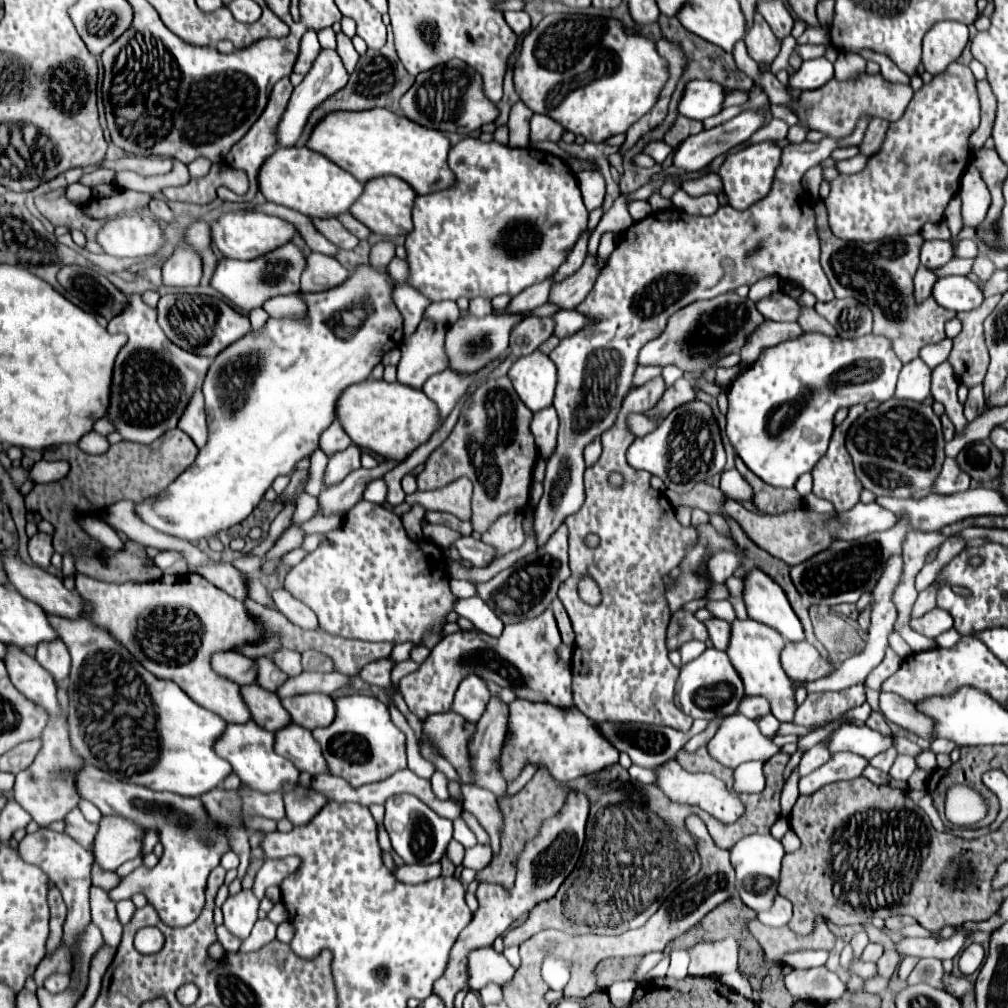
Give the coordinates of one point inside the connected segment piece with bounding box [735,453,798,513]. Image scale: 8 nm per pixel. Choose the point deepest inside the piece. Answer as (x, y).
(767, 499)

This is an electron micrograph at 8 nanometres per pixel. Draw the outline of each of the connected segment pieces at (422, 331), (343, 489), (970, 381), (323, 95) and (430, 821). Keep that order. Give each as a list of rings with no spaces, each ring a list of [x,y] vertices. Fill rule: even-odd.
[[[422,321],[414,337],[408,337],[400,345],[402,359],[398,363],[398,381],[402,385],[422,389],[430,375],[446,369],[446,353],[442,353],[444,333],[446,325]]]
[[[384,461],[376,469],[356,469],[338,485],[324,489],[318,495],[318,499],[322,501],[322,515],[330,515],[330,513],[338,513],[338,511],[346,513],[348,509],[352,509],[362,499],[362,489],[372,479],[384,477],[384,473],[388,473],[392,467],[396,467],[396,463]]]
[[[1000,295],[988,297],[980,305],[980,309],[958,315],[964,327],[962,327],[962,333],[954,339],[954,347],[950,351],[948,361],[952,363],[958,381],[968,387],[974,387],[984,381],[990,357],[984,343],[982,323],[994,311],[998,301],[1000,301]]]
[[[322,49],[322,53],[318,55],[318,59],[314,61],[310,73],[304,77],[304,81],[294,89],[290,101],[288,101],[288,107],[284,111],[284,115],[280,117],[278,125],[276,125],[276,141],[278,141],[278,147],[294,147],[308,123],[308,117],[310,113],[320,105],[324,103],[328,97],[332,97],[334,93],[338,93],[344,85],[348,83],[348,73],[342,69],[342,61],[338,57],[336,51],[330,51],[330,49]]]
[[[398,795],[386,801],[384,827],[390,835],[394,851],[404,859],[404,863],[434,863],[446,853],[452,839],[452,821],[436,815],[414,795]]]

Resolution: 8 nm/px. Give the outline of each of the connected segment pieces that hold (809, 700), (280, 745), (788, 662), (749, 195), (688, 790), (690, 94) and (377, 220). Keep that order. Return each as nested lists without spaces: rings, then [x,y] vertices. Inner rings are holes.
[[[854,685],[844,691],[824,691],[824,693],[808,693],[804,703],[796,709],[794,723],[798,725],[816,725],[832,721],[844,715],[848,709],[862,705],[866,701],[864,685]]]
[[[290,725],[286,733],[278,733],[274,749],[278,755],[290,759],[298,771],[306,771],[312,777],[320,773],[330,773],[320,745],[314,741],[312,733],[308,729],[302,729],[300,725]]]
[[[802,641],[800,645],[786,643],[782,651],[782,667],[790,679],[798,683],[810,683],[826,675],[832,675],[838,665],[830,659],[824,659],[816,647]]]
[[[762,141],[746,147],[744,151],[728,155],[718,171],[724,185],[724,193],[728,197],[728,205],[744,211],[750,205],[754,205],[754,201],[764,199],[772,189],[772,181],[780,165],[780,157],[782,157],[782,149],[776,145],[776,141]]]
[[[668,761],[664,767],[658,767],[662,769],[662,773],[658,773],[658,785],[662,787],[662,791],[672,799],[672,801],[678,801],[678,803],[688,803],[688,805],[696,805],[700,809],[704,809],[706,813],[710,813],[712,817],[716,817],[718,821],[722,823],[734,823],[738,821],[738,817],[744,815],[746,811],[746,805],[742,803],[740,799],[740,793],[736,791],[730,791],[726,787],[726,783],[712,775],[712,773],[688,773],[680,767],[678,761]]]
[[[690,81],[686,85],[684,97],[678,105],[678,111],[696,121],[704,121],[708,117],[718,115],[724,109],[726,89],[714,81]]]
[[[376,177],[374,181],[368,181],[364,187],[362,197],[350,207],[350,213],[358,217],[372,233],[384,235],[384,237],[396,237],[396,235],[408,235],[414,229],[412,223],[412,207],[416,201],[416,193],[406,181],[398,177]]]

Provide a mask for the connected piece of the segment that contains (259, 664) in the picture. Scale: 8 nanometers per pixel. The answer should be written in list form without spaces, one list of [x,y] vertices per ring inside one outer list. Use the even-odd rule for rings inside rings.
[[[266,655],[266,657],[256,657],[254,663],[256,663],[256,669],[258,669],[256,685],[260,685],[260,687],[264,687],[264,689],[268,689],[268,691],[276,691],[276,689],[288,679],[286,673],[282,673],[282,671],[276,667],[274,659],[268,657],[268,655]]]

